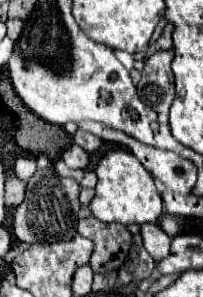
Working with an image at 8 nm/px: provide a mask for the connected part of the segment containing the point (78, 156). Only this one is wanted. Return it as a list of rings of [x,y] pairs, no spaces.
[[[73,144],[63,152],[63,160],[67,164],[67,168],[77,170],[77,168],[87,168],[89,166],[89,152],[85,152],[81,146]]]

